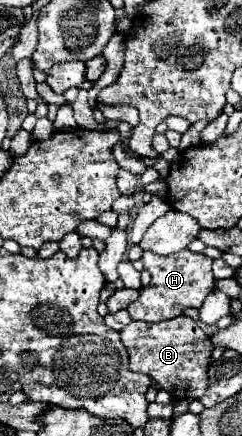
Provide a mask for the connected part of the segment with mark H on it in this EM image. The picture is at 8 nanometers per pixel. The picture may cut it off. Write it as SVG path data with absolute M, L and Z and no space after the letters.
M181 250L169 256L159 256L153 252L143 252L145 270L151 272L151 284L139 290L139 298L127 306L127 312L133 320L143 322L161 322L175 316L181 316L185 308L199 308L205 296L215 288L215 278L211 272L211 258L203 254L195 254L189 250Z

